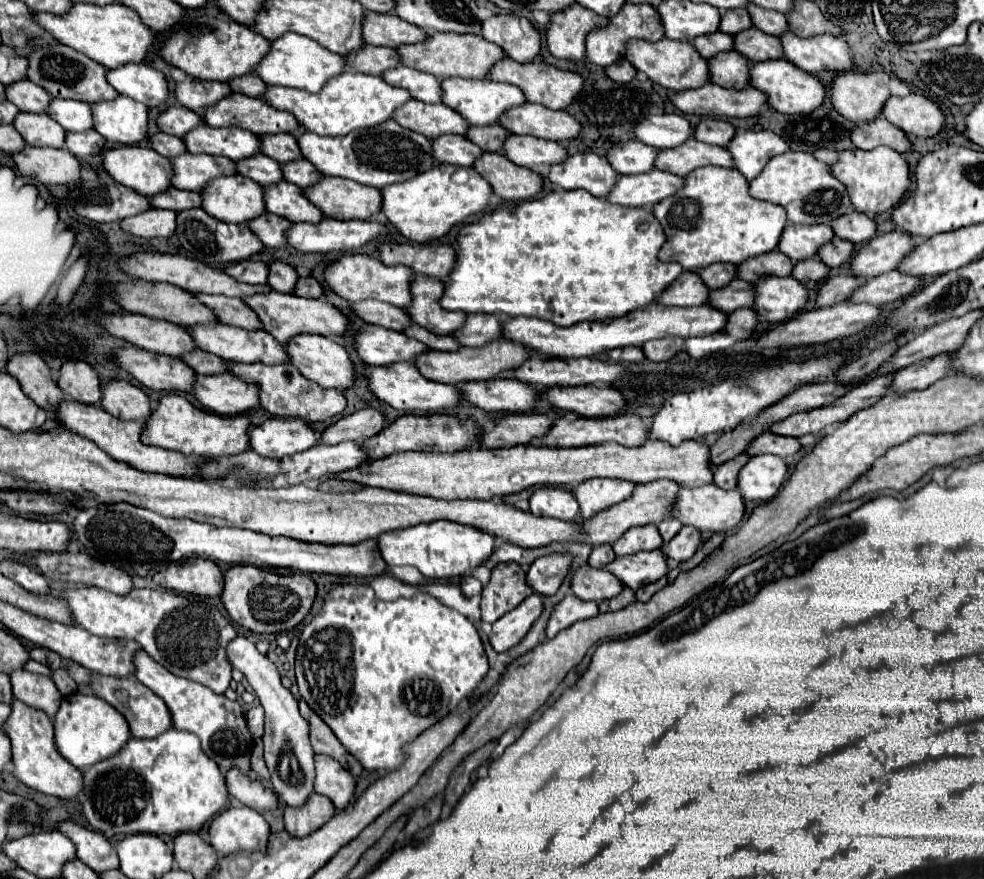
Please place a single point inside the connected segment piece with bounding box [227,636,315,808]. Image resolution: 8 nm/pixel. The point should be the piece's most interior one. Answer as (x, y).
(288, 753)

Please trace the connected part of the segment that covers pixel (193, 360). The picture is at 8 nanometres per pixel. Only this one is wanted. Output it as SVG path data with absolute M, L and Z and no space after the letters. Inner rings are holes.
M197 352L197 354L191 354L189 358L183 358L183 362L187 362L197 374L223 374L223 372L229 372L227 368L227 362L215 354L207 354L207 352Z

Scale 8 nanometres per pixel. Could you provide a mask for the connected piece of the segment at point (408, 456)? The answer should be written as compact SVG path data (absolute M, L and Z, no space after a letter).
M647 440L641 446L625 448L613 442L583 448L545 448L545 446L513 446L513 448L471 448L453 454L441 452L399 452L381 460L365 462L337 478L361 482L367 486L381 486L411 494L425 494L443 500L477 498L491 500L495 496L509 496L531 486L577 486L589 478L623 478L637 484L653 480L675 480L685 488L705 486L713 480L711 448L707 440L689 440L681 446Z

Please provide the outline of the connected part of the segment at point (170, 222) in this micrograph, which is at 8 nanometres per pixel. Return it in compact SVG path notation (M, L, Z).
M151 208L147 210L147 214L125 218L125 222L121 222L121 228L143 238L169 238L177 228L177 212Z

